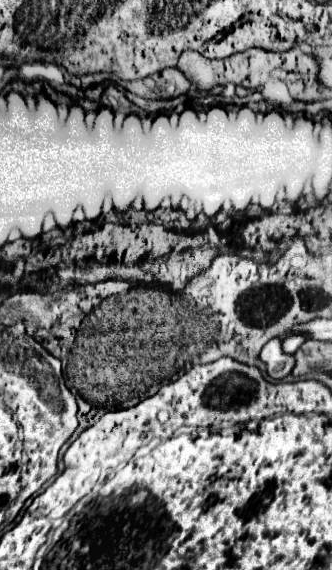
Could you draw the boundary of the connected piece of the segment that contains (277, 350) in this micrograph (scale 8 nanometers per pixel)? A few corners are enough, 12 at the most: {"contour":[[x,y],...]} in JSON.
{"contour":[[280,339],[260,351],[260,361],[272,379],[284,379],[292,371],[294,357],[282,351]]}

